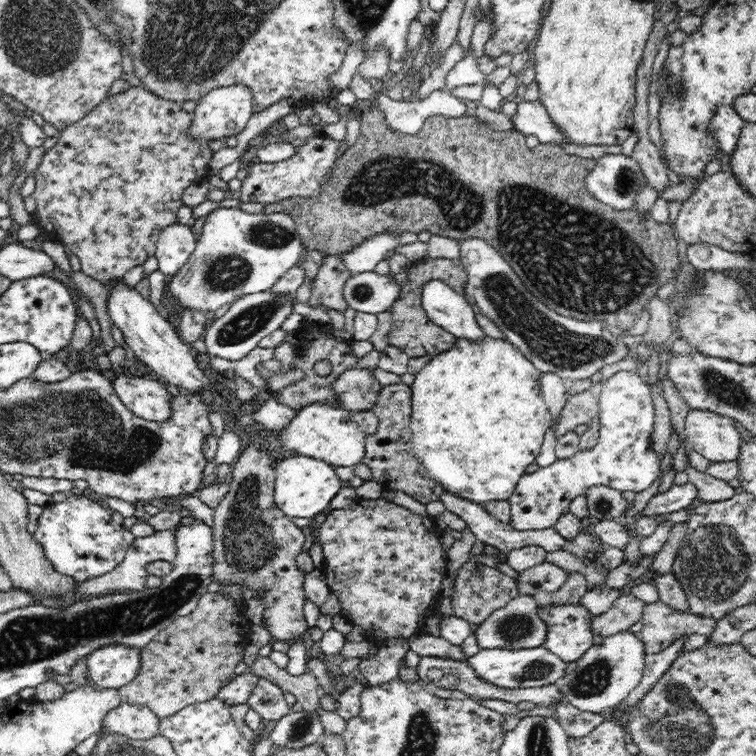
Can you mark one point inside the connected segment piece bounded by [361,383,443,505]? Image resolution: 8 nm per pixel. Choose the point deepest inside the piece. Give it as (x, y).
(389, 454)

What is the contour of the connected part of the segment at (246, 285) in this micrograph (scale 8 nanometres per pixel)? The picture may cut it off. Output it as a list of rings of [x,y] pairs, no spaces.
[[[219,207],[205,218],[199,241],[186,264],[168,277],[166,294],[178,303],[178,308],[198,310],[206,313],[210,310],[222,312],[225,307],[246,294],[256,294],[270,290],[286,272],[300,260],[302,241],[296,223],[286,213],[250,214],[240,207]]]

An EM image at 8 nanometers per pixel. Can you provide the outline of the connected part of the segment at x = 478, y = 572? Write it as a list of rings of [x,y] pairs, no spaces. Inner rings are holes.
[[[470,559],[457,570],[453,594],[450,598],[452,608],[458,618],[462,618],[470,624],[482,624],[494,610],[504,608],[510,600],[520,594],[515,579],[504,575],[496,568]]]

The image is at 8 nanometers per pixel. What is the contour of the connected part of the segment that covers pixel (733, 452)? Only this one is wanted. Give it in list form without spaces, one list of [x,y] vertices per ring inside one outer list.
[[[690,409],[685,422],[688,446],[710,462],[737,460],[742,438],[734,421],[706,410]]]

